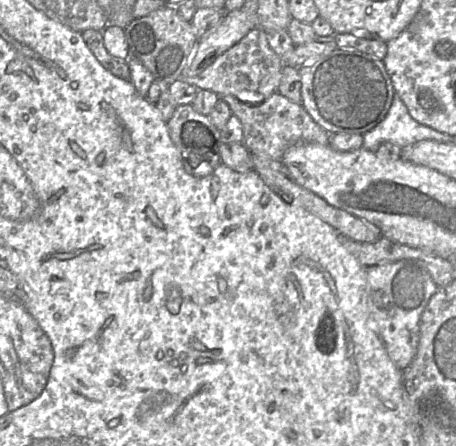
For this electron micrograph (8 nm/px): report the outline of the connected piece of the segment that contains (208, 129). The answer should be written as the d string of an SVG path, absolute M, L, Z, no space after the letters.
M191 104L177 106L167 125L170 138L180 150L185 168L190 174L196 177L207 176L221 164L219 152L221 131L214 126L207 115L196 112Z

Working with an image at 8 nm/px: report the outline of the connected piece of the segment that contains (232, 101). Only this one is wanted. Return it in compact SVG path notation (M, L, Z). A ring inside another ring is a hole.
M278 92L259 105L243 103L235 96L220 97L229 105L232 114L240 120L243 127L243 144L251 155L281 161L285 151L299 142L329 144L331 135L311 118L303 105L291 102Z

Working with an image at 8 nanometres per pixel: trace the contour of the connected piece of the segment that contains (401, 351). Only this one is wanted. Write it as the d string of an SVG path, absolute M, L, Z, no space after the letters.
M401 260L367 266L366 273L368 297L372 303L369 326L382 340L391 361L403 370L417 352L422 313L439 287L429 272L416 261Z

